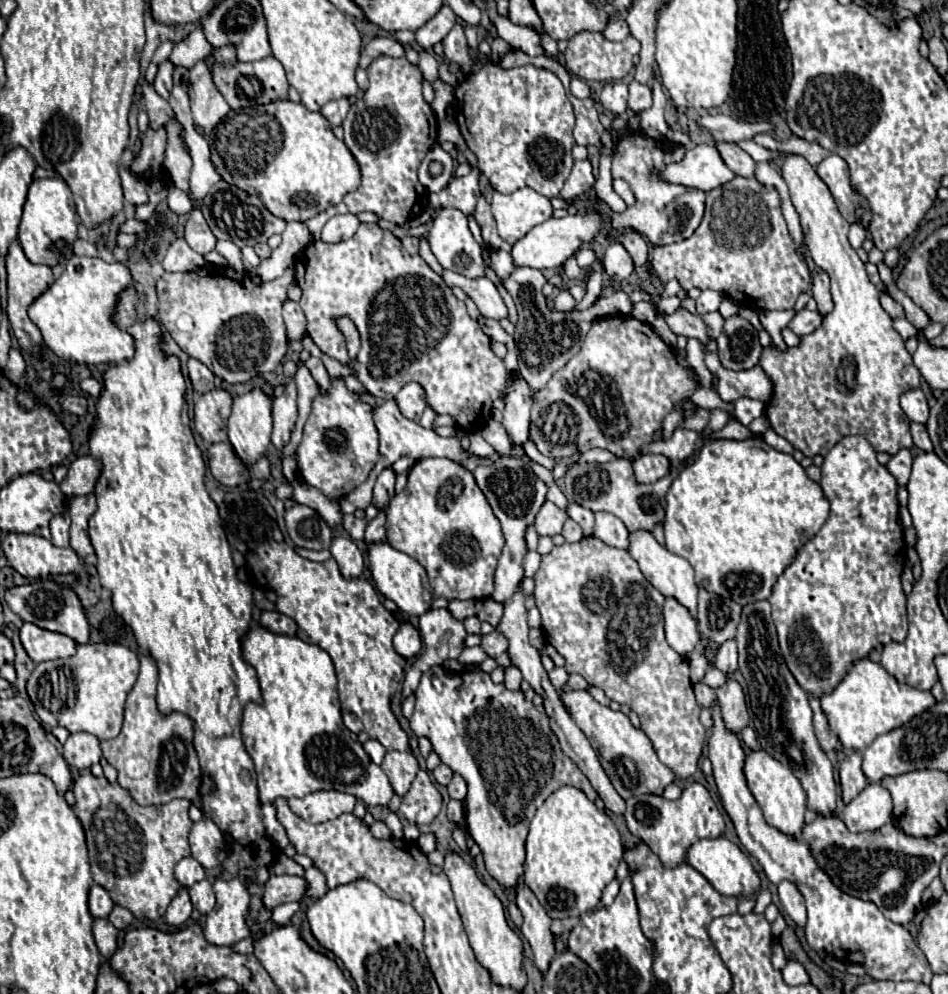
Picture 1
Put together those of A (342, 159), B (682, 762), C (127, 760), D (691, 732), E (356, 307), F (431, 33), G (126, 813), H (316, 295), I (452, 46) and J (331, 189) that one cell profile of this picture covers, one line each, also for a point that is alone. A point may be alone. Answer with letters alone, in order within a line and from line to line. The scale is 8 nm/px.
A J
B D
C
E H
F
G
I

